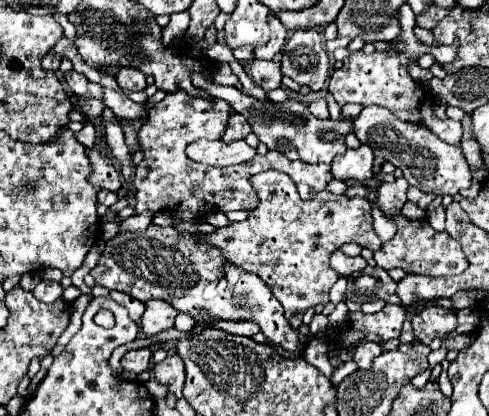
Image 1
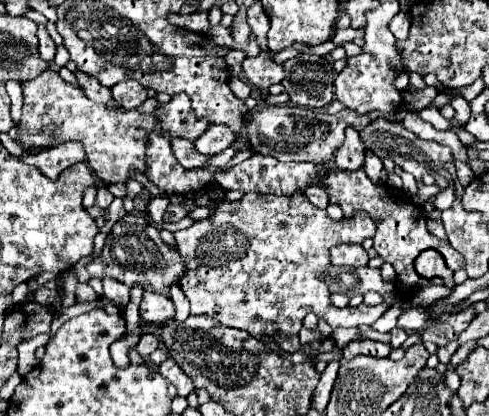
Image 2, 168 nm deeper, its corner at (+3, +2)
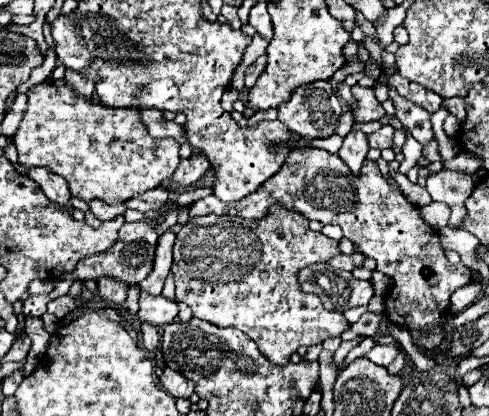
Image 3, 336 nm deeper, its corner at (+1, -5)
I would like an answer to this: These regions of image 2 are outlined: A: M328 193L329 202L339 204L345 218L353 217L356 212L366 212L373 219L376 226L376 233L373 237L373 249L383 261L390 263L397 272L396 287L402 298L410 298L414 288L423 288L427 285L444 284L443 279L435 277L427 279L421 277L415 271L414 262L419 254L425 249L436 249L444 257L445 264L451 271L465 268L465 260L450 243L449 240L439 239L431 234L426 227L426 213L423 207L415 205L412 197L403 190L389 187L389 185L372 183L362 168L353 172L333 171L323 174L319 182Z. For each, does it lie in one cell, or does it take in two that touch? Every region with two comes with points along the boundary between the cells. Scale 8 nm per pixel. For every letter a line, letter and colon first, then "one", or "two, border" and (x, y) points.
A: one

